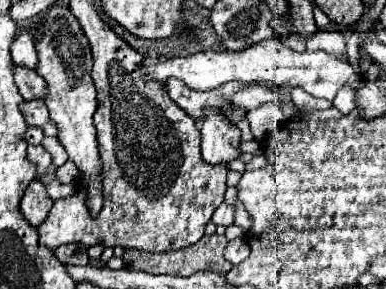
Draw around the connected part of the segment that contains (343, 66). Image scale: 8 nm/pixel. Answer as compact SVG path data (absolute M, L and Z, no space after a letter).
M275 36L271 40L265 40L261 44L255 44L241 52L197 52L193 56L179 56L169 58L163 62L157 62L153 66L143 66L145 80L157 80L161 84L167 84L167 80L177 78L185 82L193 90L211 90L227 82L245 82L245 84L273 84L273 86L301 86L305 92L309 92L315 98L327 98L333 100L339 86L349 84L351 88L361 88L363 74L359 70L353 70L347 58L329 56L327 52L295 52L281 44L281 40Z

